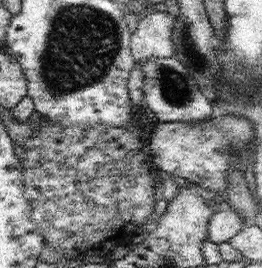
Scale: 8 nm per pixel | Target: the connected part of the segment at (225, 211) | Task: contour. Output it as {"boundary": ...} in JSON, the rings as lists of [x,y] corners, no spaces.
{"boundary":[[[225,204],[210,218],[207,239],[222,246],[244,227],[244,218],[230,205]]]}

